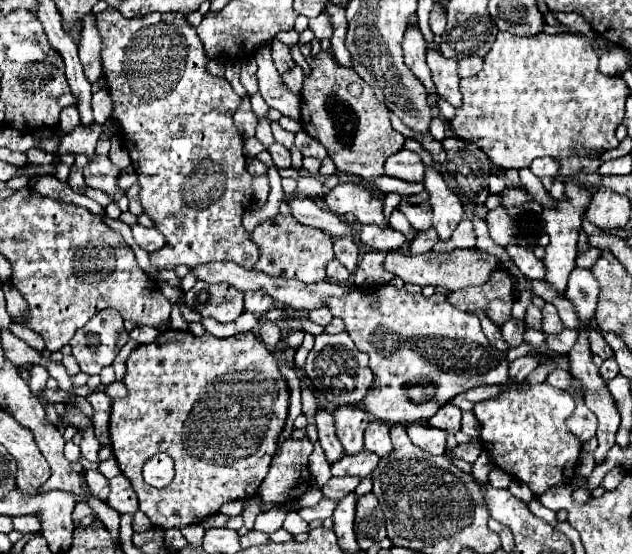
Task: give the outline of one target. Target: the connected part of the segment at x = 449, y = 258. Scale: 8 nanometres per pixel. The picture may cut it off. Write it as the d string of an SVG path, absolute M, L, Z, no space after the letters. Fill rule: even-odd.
M455 248L451 252L425 252L425 254L411 254L411 252L387 252L383 268L395 276L399 276L403 282L419 284L419 286L435 286L441 292L453 292L453 290L463 290L471 286L481 286L487 282L491 270L499 268L495 256L485 256L477 258L465 248Z

